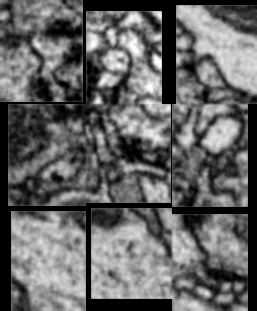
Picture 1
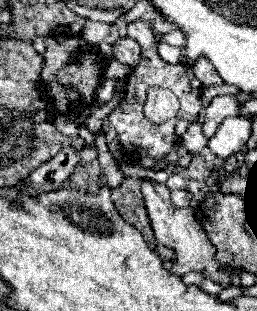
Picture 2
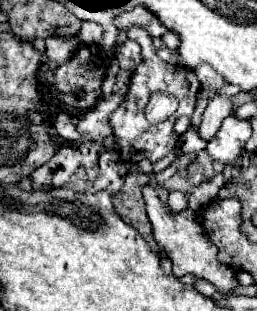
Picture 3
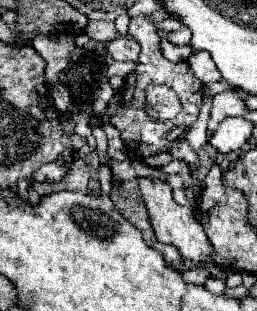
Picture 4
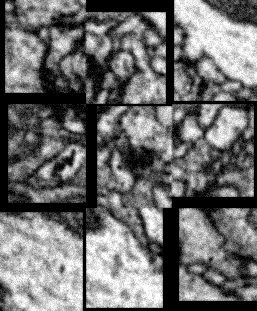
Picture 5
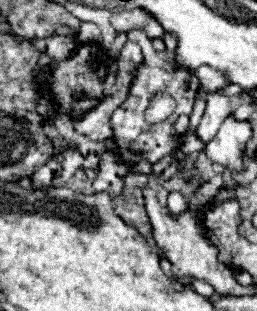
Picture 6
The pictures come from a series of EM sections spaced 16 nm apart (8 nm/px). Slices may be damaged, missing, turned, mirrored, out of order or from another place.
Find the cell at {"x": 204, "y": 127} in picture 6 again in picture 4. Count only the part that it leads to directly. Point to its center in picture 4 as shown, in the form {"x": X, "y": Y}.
{"x": 228, "y": 104}

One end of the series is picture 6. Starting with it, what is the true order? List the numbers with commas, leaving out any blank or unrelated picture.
6, 3, 5, 2, 1, 4

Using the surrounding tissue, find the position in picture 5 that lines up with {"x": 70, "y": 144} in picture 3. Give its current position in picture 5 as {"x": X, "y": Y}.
{"x": 77, "y": 140}

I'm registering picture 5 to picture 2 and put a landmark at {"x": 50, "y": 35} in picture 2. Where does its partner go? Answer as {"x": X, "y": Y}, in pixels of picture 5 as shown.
{"x": 54, "y": 24}

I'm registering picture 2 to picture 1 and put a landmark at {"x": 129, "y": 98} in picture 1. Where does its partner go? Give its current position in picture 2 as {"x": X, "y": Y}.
{"x": 139, "y": 87}

